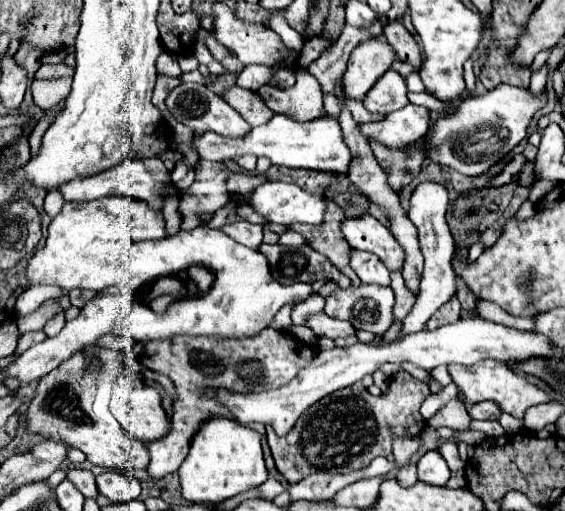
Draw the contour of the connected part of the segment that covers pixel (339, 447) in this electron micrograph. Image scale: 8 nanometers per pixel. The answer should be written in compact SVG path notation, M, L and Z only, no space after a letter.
M406 371L396 373L388 391L380 397L370 395L362 383L338 389L308 407L298 423L294 423L290 435L276 435L272 427L266 427L274 463L288 483L298 483L316 471L348 473L366 467L378 455L390 457L396 437L416 437L424 429L426 421L420 415L420 405L426 395L428 385Z

